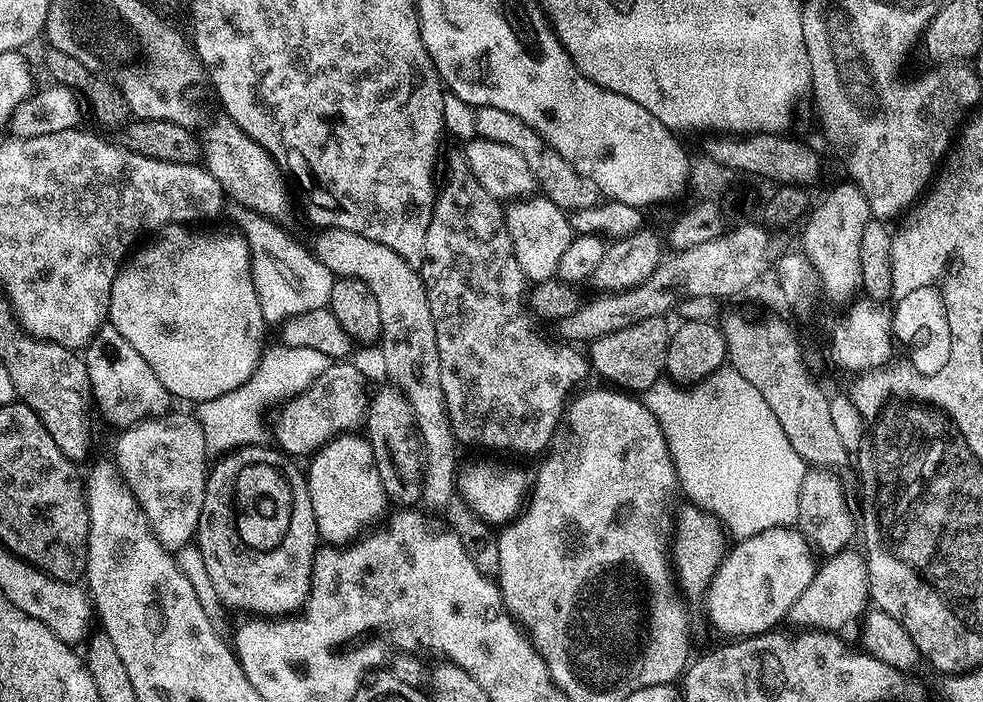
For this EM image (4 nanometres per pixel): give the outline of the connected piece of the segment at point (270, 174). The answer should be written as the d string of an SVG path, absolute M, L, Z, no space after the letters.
M229 118L216 120L202 135L202 164L224 188L229 201L246 206L267 220L284 222L292 212L285 173L278 161Z

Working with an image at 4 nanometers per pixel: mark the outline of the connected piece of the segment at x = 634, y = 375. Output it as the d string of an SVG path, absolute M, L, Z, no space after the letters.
M663 315L646 318L636 325L626 326L625 329L607 337L608 348L596 348L590 352L590 364L605 376L609 385L632 394L643 394L650 385L665 375L666 350L670 324Z

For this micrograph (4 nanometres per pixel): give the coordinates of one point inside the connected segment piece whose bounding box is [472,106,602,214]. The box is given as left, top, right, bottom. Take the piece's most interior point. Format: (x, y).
(558, 181)

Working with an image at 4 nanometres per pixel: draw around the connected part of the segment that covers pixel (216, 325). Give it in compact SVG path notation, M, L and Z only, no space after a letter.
M165 224L152 238L156 240L121 267L110 290L108 320L146 358L150 370L158 374L158 382L166 386L173 398L203 402L238 390L242 382L252 377L266 344L266 321L254 290L252 259L243 236L236 230L195 232L194 229L186 224Z

